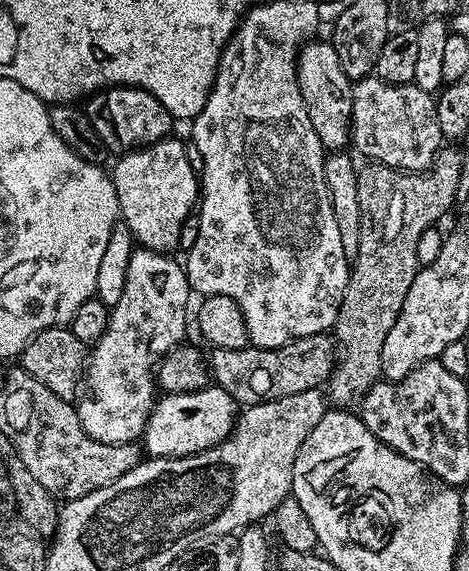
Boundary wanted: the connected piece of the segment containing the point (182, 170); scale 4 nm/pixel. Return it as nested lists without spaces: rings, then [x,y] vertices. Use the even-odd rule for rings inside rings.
[[[174,138],[125,152],[112,170],[121,222],[134,234],[135,244],[163,253],[173,252],[173,247],[182,243],[182,226],[191,218],[200,199],[200,175],[195,160],[188,147],[186,152],[185,145]]]

